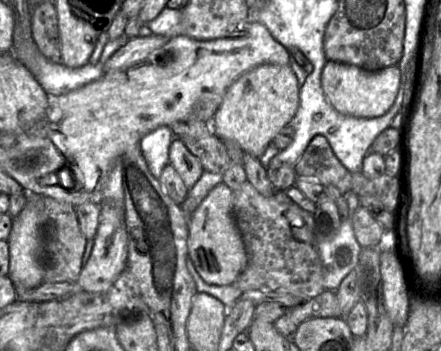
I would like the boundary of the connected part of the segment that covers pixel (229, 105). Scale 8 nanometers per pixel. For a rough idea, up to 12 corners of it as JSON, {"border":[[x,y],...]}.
{"border":[[262,64],[227,89],[221,140],[260,158],[295,116],[291,65]]}

